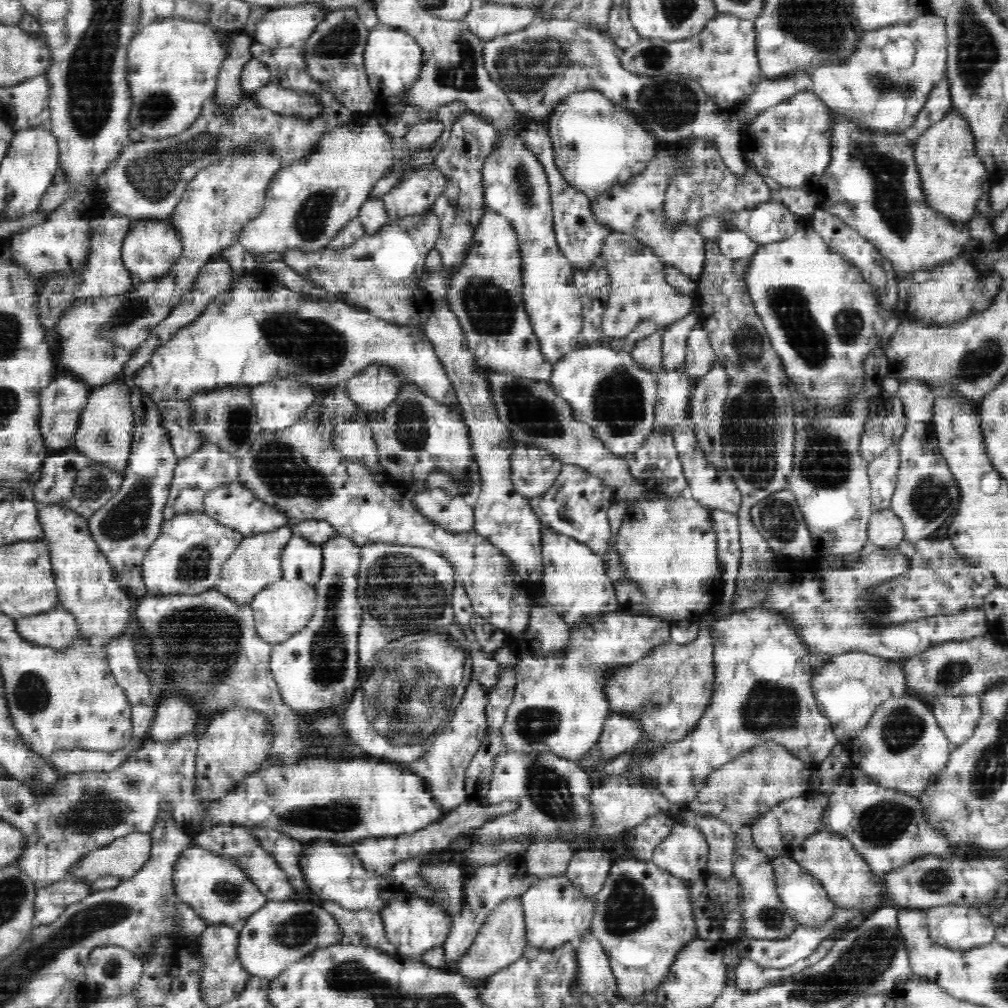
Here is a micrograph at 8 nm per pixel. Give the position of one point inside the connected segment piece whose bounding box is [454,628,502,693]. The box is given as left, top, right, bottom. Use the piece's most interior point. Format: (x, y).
(485, 670)

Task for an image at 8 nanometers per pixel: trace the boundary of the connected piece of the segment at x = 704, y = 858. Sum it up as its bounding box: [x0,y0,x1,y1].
[651,815,709,882]

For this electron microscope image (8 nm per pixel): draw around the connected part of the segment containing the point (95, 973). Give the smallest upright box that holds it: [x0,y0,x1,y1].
[85,944,143,998]

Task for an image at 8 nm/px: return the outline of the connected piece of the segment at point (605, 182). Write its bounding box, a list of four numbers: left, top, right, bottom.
[548,88,657,201]

